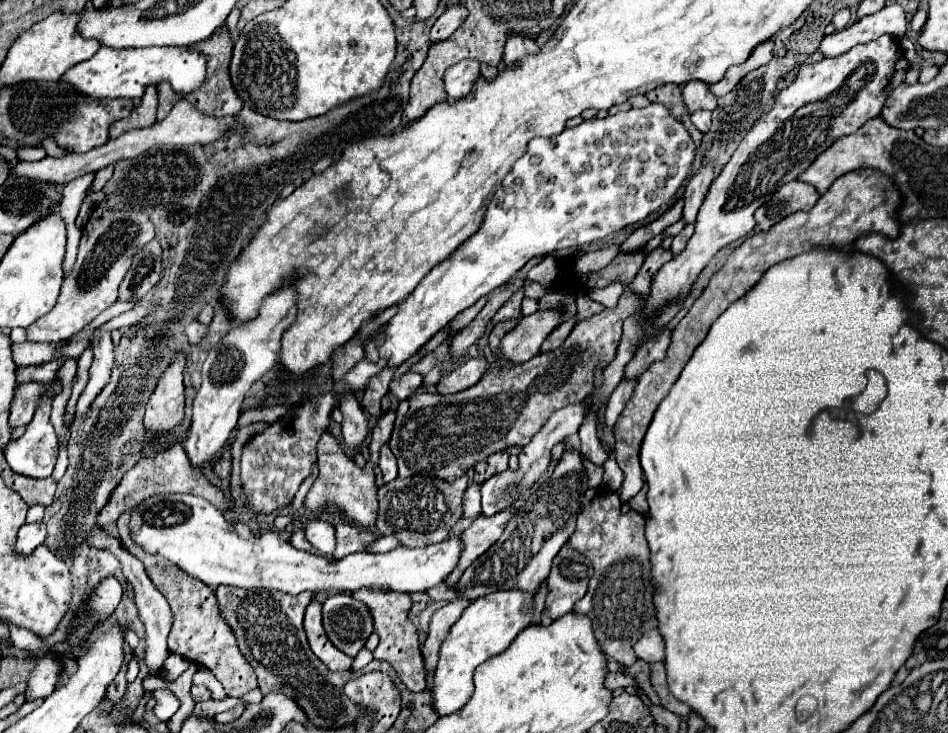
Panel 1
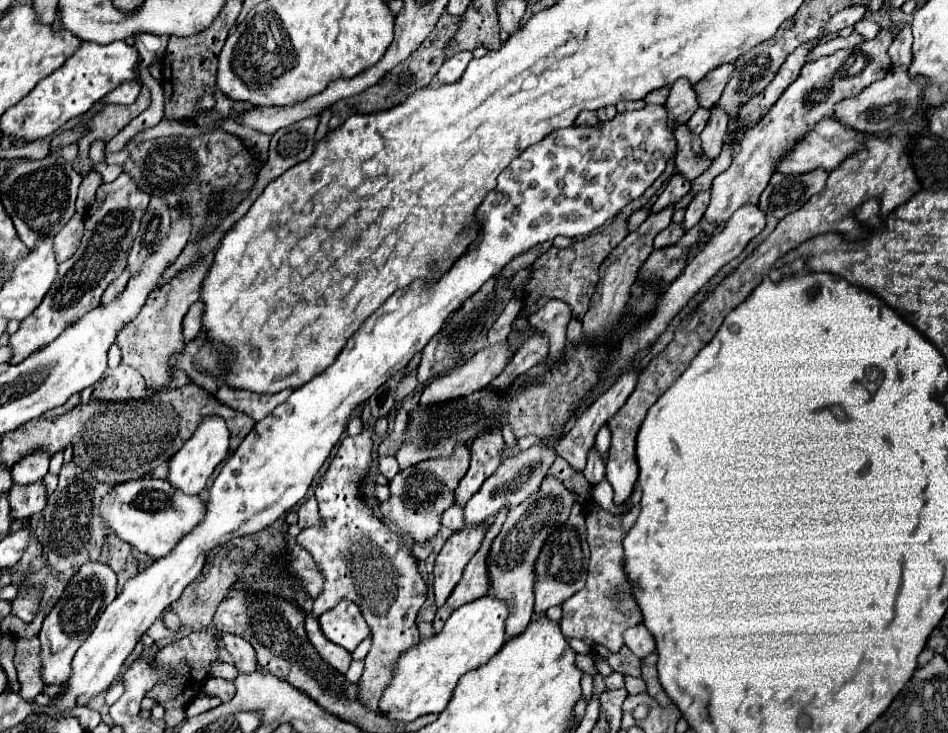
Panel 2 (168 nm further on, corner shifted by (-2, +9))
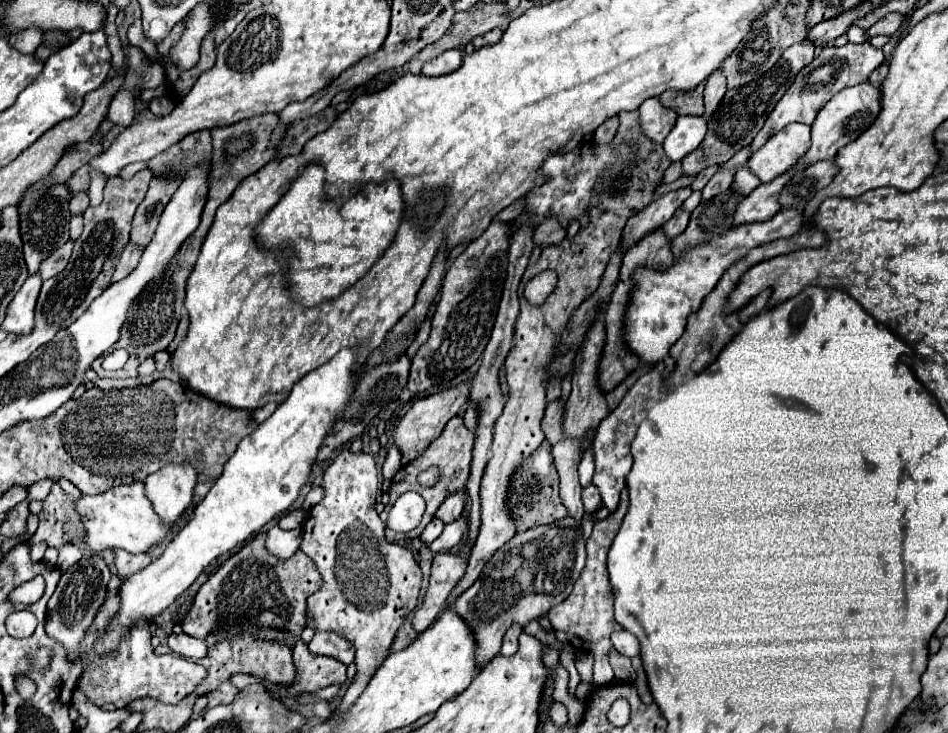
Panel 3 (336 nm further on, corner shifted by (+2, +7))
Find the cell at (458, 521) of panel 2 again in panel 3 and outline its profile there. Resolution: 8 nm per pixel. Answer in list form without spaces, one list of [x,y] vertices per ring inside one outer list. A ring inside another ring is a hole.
[[[432,519],[432,521],[426,525],[426,529],[422,531],[420,541],[424,541],[426,545],[432,543],[432,541],[442,533],[442,529],[444,529],[444,523],[438,523],[438,519]]]

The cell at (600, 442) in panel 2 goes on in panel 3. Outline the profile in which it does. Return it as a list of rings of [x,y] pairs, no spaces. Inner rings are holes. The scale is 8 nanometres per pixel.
[[[588,449],[580,461],[580,467],[578,467],[578,477],[580,477],[582,489],[592,483],[592,473],[594,473],[594,461],[592,461],[592,451]]]

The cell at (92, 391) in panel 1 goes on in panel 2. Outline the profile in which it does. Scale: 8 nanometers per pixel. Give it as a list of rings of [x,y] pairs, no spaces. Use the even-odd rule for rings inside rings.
[[[124,271],[116,281],[112,281],[110,283],[110,287],[106,289],[106,293],[102,295],[102,305],[108,305],[108,303],[112,303],[124,289],[126,289],[126,283],[128,283],[128,279],[130,279],[130,275]]]

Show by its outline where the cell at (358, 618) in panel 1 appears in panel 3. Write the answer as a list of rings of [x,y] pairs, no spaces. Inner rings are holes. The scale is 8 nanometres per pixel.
[[[316,633],[314,639],[308,645],[312,655],[326,655],[326,657],[334,657],[338,661],[342,661],[344,665],[350,665],[354,661],[354,647],[350,647],[350,643],[346,643],[346,639],[342,639],[340,635],[326,635],[326,633]]]

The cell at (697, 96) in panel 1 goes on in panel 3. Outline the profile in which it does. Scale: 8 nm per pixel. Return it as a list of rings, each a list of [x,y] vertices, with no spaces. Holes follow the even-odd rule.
[[[646,99],[640,107],[640,131],[654,143],[662,143],[676,123],[674,111],[666,111],[658,99]]]

